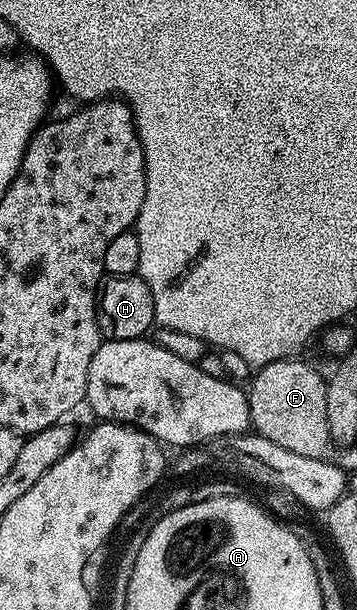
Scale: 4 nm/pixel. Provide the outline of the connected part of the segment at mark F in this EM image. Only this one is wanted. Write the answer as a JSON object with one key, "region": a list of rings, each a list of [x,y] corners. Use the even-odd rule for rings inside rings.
{"region":[[[301,358],[271,362],[256,369],[247,384],[252,431],[292,453],[315,459],[324,457],[325,451],[331,448],[325,382],[326,377],[304,364]]]}

